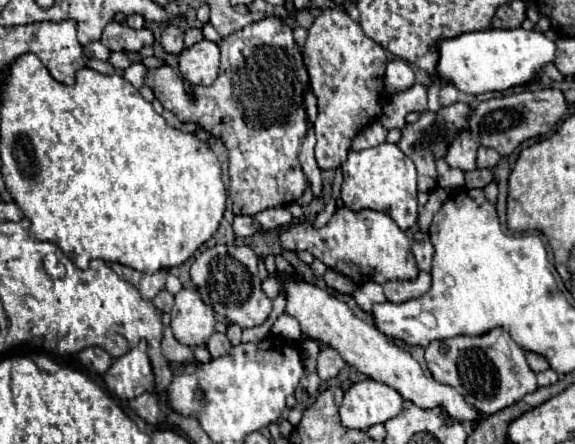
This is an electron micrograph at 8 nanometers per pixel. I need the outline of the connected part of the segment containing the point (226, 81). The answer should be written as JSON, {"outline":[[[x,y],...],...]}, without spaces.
{"outline":[[[265,17],[255,21],[221,41],[221,69],[213,85],[191,85],[175,73],[169,65],[149,69],[145,83],[153,89],[161,105],[173,111],[183,123],[197,123],[203,131],[219,137],[229,149],[229,195],[235,215],[255,215],[269,207],[287,207],[297,201],[305,187],[305,175],[299,165],[301,141],[307,133],[305,91],[309,87],[309,75],[301,57],[301,49],[295,45],[293,29],[277,17]]]}

